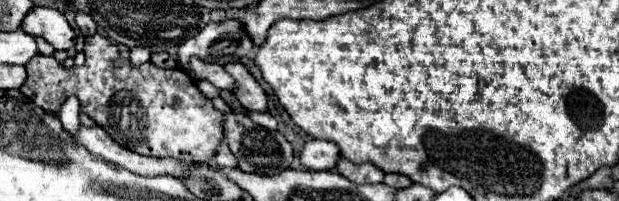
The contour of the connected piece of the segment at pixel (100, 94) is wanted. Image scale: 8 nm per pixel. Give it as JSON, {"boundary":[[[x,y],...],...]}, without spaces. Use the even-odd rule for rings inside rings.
{"boundary":[[[93,35],[85,43],[85,63],[81,67],[63,69],[55,57],[35,55],[27,65],[27,81],[19,89],[25,97],[35,101],[43,111],[57,113],[59,107],[65,103],[69,95],[75,95],[81,103],[81,111],[89,115],[99,127],[103,127],[119,145],[141,153],[149,157],[175,157],[185,163],[209,163],[221,141],[223,141],[223,117],[225,113],[217,111],[197,85],[193,85],[191,77],[181,69],[161,69],[153,63],[143,63],[141,67],[113,67],[113,61],[117,59],[117,45],[113,45],[103,35]]]}

